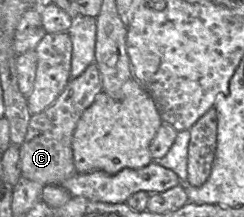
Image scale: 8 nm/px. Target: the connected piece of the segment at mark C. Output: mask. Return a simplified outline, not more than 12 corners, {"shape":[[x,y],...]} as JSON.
{"shape":[[93,62],[31,115],[22,177],[48,185],[76,173],[73,133],[101,91]]}

